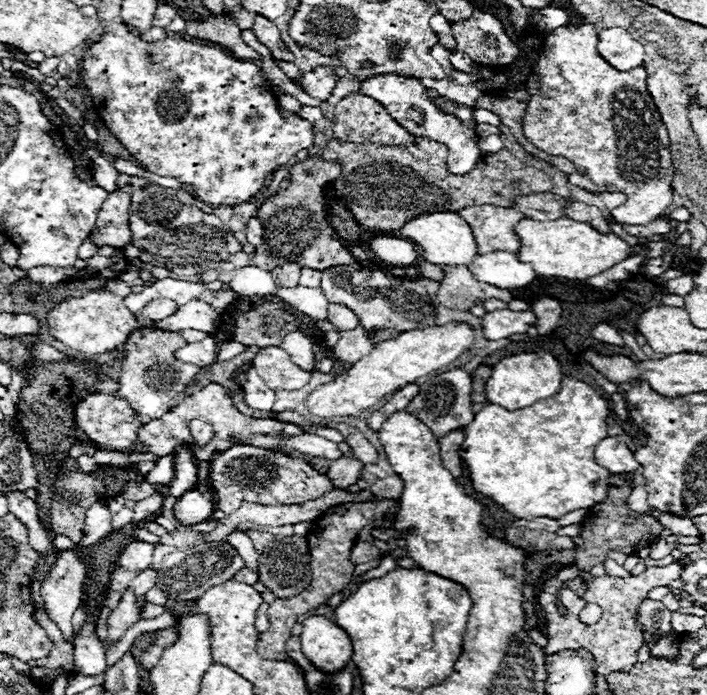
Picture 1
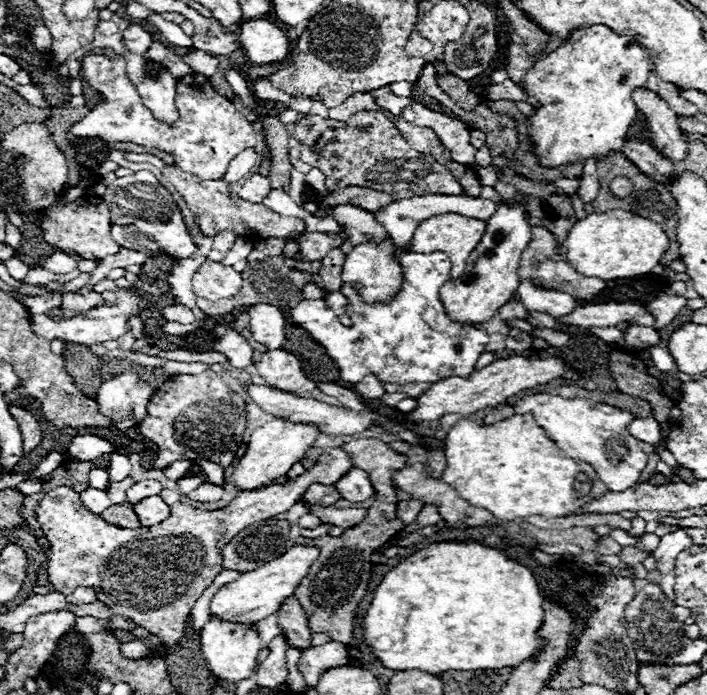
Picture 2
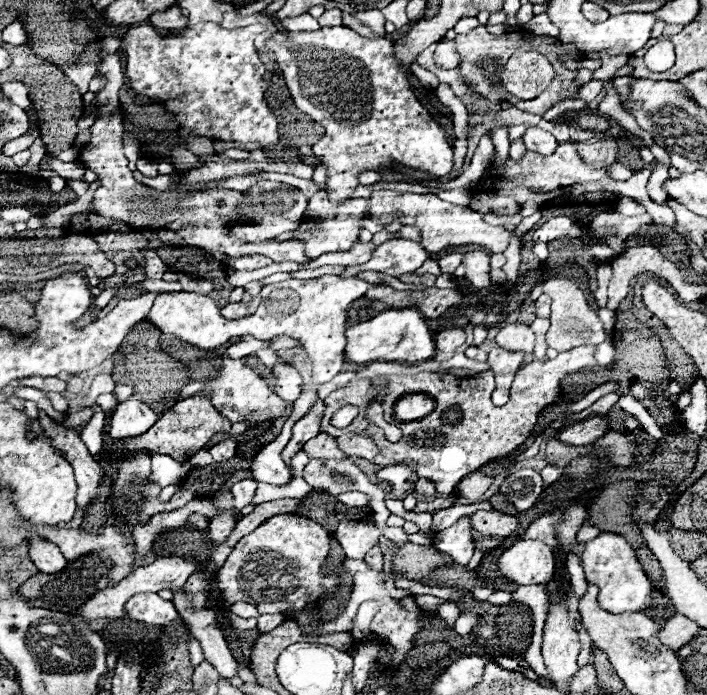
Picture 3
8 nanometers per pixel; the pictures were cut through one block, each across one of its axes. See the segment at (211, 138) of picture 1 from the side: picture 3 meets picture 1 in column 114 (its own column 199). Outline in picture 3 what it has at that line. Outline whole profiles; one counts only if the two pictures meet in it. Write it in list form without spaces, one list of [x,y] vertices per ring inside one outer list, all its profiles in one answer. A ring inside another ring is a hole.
[[[200,22],[160,38],[150,24],[134,26],[122,40],[126,52],[126,78],[136,94],[160,102],[170,114],[174,114],[182,136],[204,136],[220,142],[260,142],[262,146],[274,144],[278,142],[278,122],[264,96],[268,82],[264,80],[264,64],[254,47],[254,38],[264,30],[264,24],[226,30],[214,22]]]

